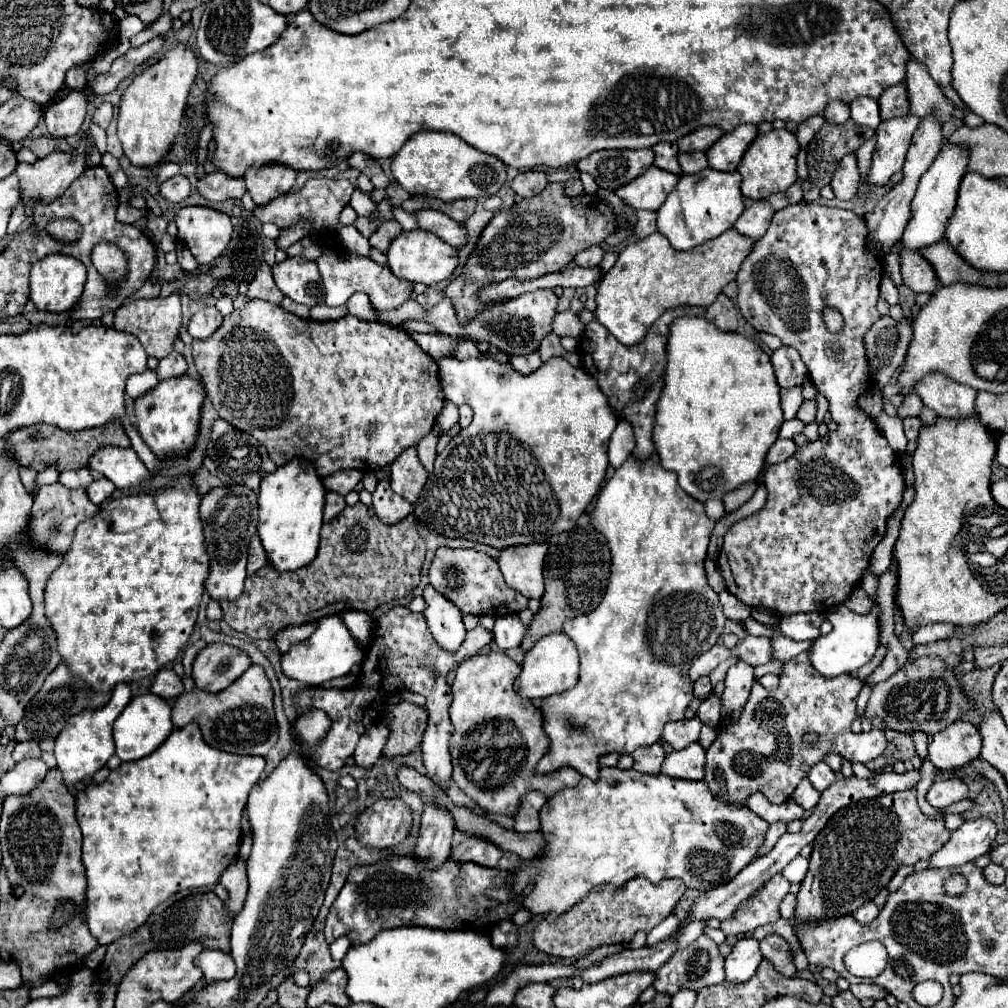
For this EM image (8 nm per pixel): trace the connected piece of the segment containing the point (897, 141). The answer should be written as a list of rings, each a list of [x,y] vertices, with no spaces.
[[[915,115],[895,117],[881,121],[877,127],[877,145],[873,151],[873,163],[867,181],[871,185],[885,185],[889,177],[903,169],[907,149],[911,145],[911,135],[919,127],[921,119]]]

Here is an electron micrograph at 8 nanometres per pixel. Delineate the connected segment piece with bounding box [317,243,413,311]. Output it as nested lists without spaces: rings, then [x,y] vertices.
[[[329,243],[323,245],[321,249],[323,249],[323,255],[317,259],[317,265],[319,265],[319,273],[323,277],[323,285],[325,285],[325,291],[327,291],[325,303],[329,307],[343,305],[355,291],[365,291],[371,297],[371,303],[377,311],[397,309],[407,299],[411,299],[413,283],[403,283],[403,279],[395,279],[395,275],[391,275],[389,267],[373,261],[371,257],[341,253],[339,247],[333,247]]]

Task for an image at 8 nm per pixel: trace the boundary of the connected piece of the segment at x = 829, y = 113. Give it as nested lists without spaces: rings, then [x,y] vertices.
[[[831,103],[825,109],[823,115],[827,117],[829,123],[837,123],[837,125],[839,123],[845,123],[849,119],[849,105],[845,105],[845,103]]]

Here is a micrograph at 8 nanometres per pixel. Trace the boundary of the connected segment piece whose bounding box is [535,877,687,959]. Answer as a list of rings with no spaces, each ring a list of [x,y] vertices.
[[[635,877],[623,887],[599,885],[563,915],[547,913],[535,929],[535,947],[553,957],[575,959],[603,945],[629,943],[637,931],[649,933],[667,915],[671,915],[685,889],[687,887],[681,879],[665,879],[653,885],[645,877]]]

